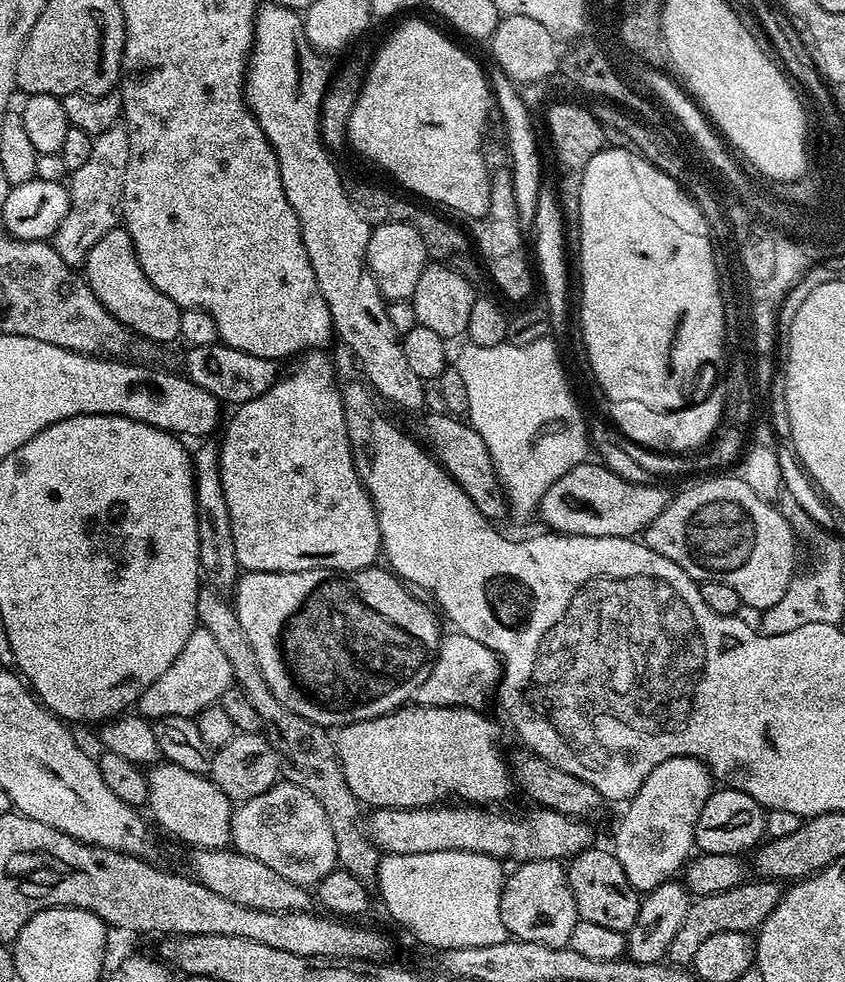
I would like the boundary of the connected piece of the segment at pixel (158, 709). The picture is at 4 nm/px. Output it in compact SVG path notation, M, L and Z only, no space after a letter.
M197 626L186 638L182 654L166 666L165 672L140 695L139 715L149 722L155 722L171 716L190 716L195 718L206 706L215 704L223 698L226 690L233 687L234 681L230 670L230 661L218 646L210 630Z

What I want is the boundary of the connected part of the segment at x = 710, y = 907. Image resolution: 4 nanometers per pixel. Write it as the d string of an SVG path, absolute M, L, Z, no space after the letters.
M756 878L753 884L745 882L722 894L695 897L686 914L686 922L682 922L674 942L670 942L670 950L666 957L667 963L677 966L691 965L698 946L702 946L706 938L711 938L714 934L722 934L722 930L755 933L764 925L766 918L770 918L774 906L778 906L781 895L782 888L777 881Z

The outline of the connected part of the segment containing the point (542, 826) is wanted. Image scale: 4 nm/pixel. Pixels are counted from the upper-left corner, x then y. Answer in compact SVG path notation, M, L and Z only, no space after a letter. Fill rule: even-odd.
M433 806L430 808L373 808L366 816L369 840L387 854L422 854L438 850L462 850L494 856L501 862L571 858L593 843L583 819L533 807L533 812L507 816L484 806ZM456 807L456 808L448 808ZM369 815L369 816L368 816Z

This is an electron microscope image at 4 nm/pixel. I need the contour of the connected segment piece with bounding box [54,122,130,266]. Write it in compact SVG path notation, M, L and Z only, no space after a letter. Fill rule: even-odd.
M123 123L92 136L90 159L78 170L71 173L68 190L68 213L58 226L54 246L64 261L73 266L83 265L85 258L94 250L94 242L102 238L110 229L117 227L122 220L122 190L126 178L126 166L130 162L130 138Z

